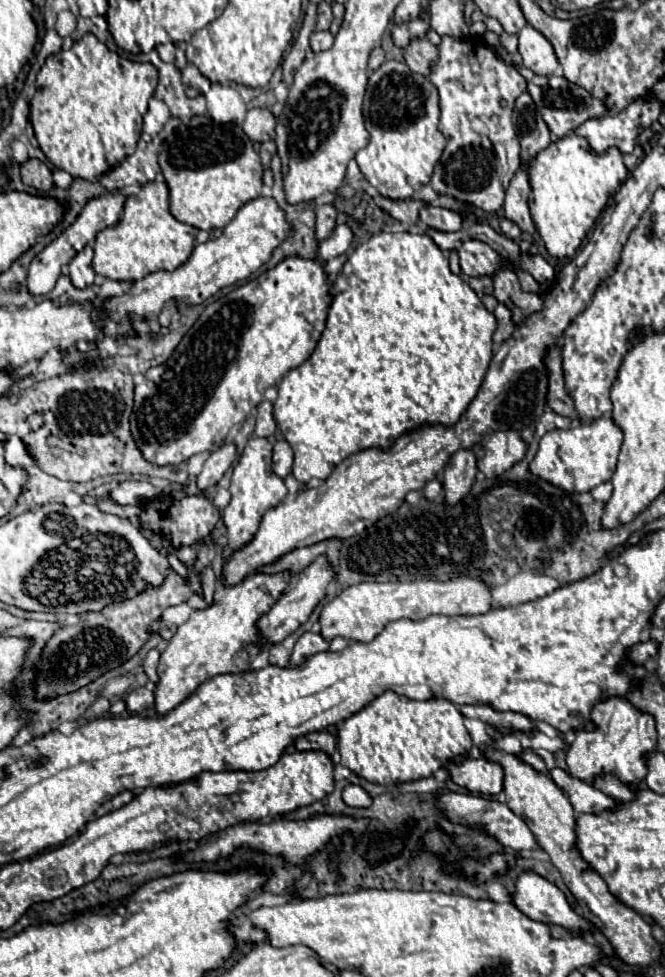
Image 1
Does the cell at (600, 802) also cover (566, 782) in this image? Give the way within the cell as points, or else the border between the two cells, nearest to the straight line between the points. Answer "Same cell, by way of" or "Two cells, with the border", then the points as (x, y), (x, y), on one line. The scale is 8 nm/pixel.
Same cell, by way of (584, 791)

